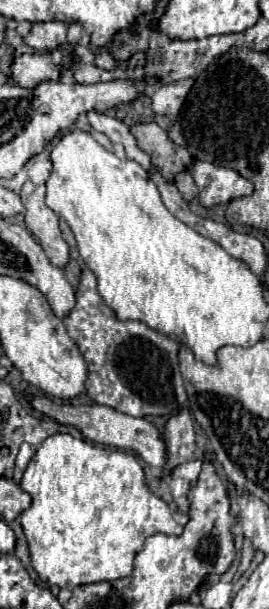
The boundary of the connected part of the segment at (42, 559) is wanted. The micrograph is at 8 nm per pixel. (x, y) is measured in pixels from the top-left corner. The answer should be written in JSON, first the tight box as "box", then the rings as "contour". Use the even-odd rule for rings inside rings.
{"box":[20,433,184,589],"contour":[[[58,433],[48,437],[30,459],[20,487],[32,497],[32,507],[20,515],[20,525],[28,541],[30,563],[38,577],[50,587],[58,585],[60,589],[74,589],[86,583],[126,577],[132,573],[132,561],[142,549],[146,537],[154,533],[180,535],[184,529],[174,521],[168,503],[148,491],[142,467],[134,455],[118,449],[94,447],[84,439],[74,439],[72,435]]]}

